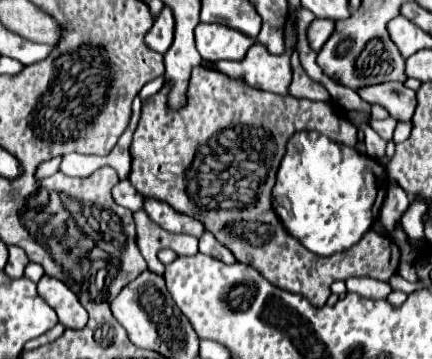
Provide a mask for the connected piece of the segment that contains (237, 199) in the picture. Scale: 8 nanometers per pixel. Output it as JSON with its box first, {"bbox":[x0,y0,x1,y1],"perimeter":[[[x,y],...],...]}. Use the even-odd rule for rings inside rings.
{"bbox":[129,67,415,307],"perimeter":[[[195,67],[191,71],[189,87],[187,87],[187,103],[181,109],[171,111],[167,105],[170,84],[143,101],[143,111],[139,119],[139,127],[133,133],[131,143],[131,175],[129,181],[143,193],[145,197],[153,197],[171,205],[175,211],[185,213],[205,225],[221,245],[225,245],[239,263],[247,263],[255,267],[271,285],[279,289],[287,289],[289,293],[299,293],[307,297],[313,307],[323,307],[327,301],[327,289],[331,283],[345,281],[347,277],[373,277],[379,281],[389,281],[395,275],[399,257],[403,251],[405,261],[415,261],[407,237],[401,229],[389,235],[381,235],[375,229],[369,229],[359,243],[355,243],[349,251],[335,253],[331,257],[319,257],[305,249],[293,235],[289,235],[283,225],[279,223],[277,215],[271,209],[271,189],[275,183],[277,167],[285,155],[285,147],[289,137],[295,131],[319,131],[335,143],[355,147],[357,129],[347,123],[343,117],[337,115],[331,103],[323,101],[309,101],[309,99],[295,99],[291,95],[273,95],[267,91],[253,89],[243,81],[235,81],[217,69],[209,67]]]}

